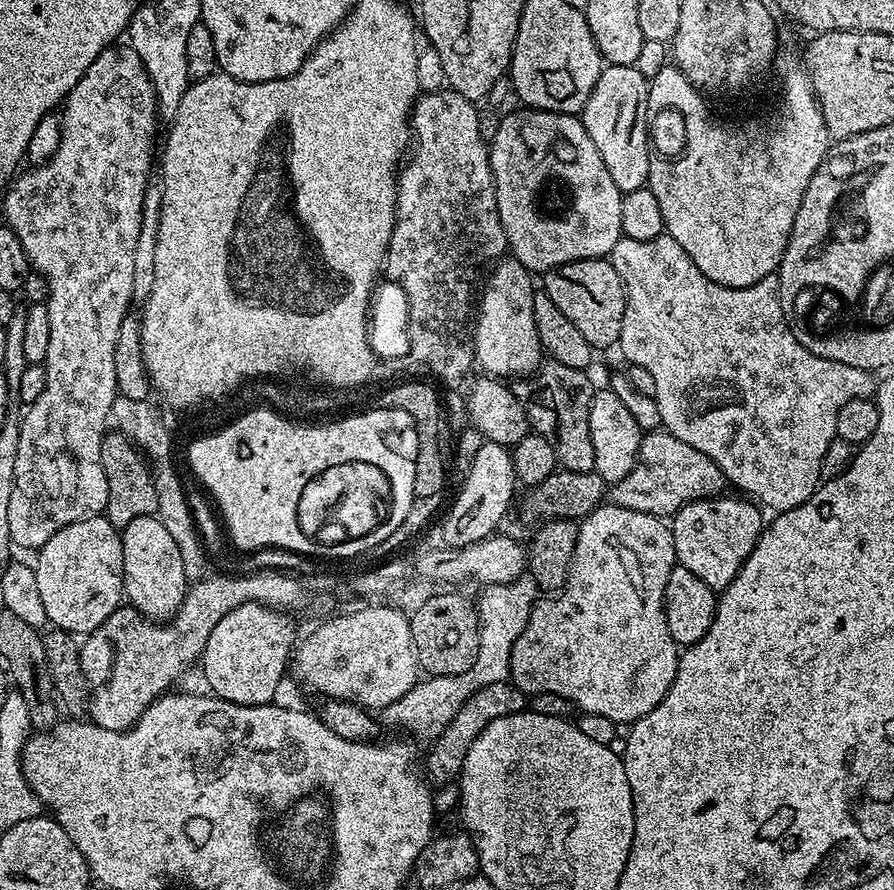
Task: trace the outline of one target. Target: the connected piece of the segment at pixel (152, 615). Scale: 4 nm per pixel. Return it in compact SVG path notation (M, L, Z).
M157 516L134 518L122 530L124 541L124 594L127 603L150 620L163 622L182 606L190 581L184 573L178 542Z

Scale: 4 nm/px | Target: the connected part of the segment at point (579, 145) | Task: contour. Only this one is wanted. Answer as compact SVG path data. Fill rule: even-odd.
M521 107L521 112L512 112L509 116L506 114L500 116L500 125L498 126L498 134L490 141L488 157L490 158L490 166L492 167L492 177L496 179L496 201L498 202L498 212L502 218L502 226L506 230L506 238L511 255L518 263L533 274L543 274L549 272L551 268L556 268L560 264L566 262L574 262L575 260L598 260L607 257L611 253L612 248L622 235L622 194L618 190L618 186L614 186L614 178L610 178L610 170L606 170L606 162L602 162L602 154L598 154L598 146L594 146L594 142L590 142L590 134L586 134L586 126L583 119L579 115L571 116L570 114L562 114L561 112L543 112L541 108Z

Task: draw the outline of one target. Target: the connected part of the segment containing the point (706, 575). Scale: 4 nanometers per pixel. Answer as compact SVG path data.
M740 494L728 495L683 504L670 520L677 565L702 578L702 582L717 594L734 582L738 570L742 570L746 558L750 558L766 523L765 513L751 499Z

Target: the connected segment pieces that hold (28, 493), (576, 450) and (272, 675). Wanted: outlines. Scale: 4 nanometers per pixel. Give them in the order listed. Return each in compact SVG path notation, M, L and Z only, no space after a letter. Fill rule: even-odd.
M109 46L102 50L102 54L98 54L98 58L94 58L94 62L90 62L90 66L86 70L86 74L82 74L80 81L75 84L72 88L72 93L69 94L67 100L62 105L62 119L60 121L60 141L57 144L57 148L54 150L51 157L43 163L37 163L32 169L33 172L21 171L19 175L11 181L10 187L3 193L4 196L4 220L3 223L10 230L14 230L14 234L18 238L18 242L22 242L22 250L26 250L26 258L28 259L29 265L33 269L36 268L44 275L44 280L48 283L48 297L46 297L46 303L48 306L48 313L50 314L50 350L46 350L46 358L44 359L44 373L46 374L46 390L42 390L42 394L38 394L38 398L34 403L27 405L26 411L23 413L20 422L20 433L18 434L18 459L14 461L14 490L10 494L10 538L12 539L13 545L17 549L20 548L32 548L31 550L38 550L46 542L50 542L50 538L54 538L54 534L58 534L58 530L62 530L62 526L70 526L70 522L78 522L84 516L99 516L108 507L108 491L106 490L106 474L102 470L102 454L100 453L100 447L104 441L106 435L106 429L110 424L110 417L112 415L112 403L115 402L118 395L116 382L115 382L115 370L114 370L114 350L115 342L118 339L119 326L122 325L124 317L129 315L130 309L133 307L132 303L132 291L134 290L134 250L138 247L138 230L142 230L142 206L144 205L144 199L146 198L146 190L148 189L150 181L154 176L154 160L152 164L152 151L157 151L158 142L156 146L156 120L158 121L158 113L156 110L156 95L154 94L154 86L150 82L150 78L146 74L146 66L142 66L142 58L138 58L138 54L130 46Z
M549 359L541 363L535 372L517 379L511 385L513 394L526 405L533 421L553 420L556 423L550 431L550 439L556 451L556 463L565 472L591 472L594 469L594 442L590 442L590 402L594 387L588 374L585 369L562 366L557 360Z
M243 604L230 610L226 618L210 630L210 638L206 638L202 665L204 680L212 687L209 688L211 695L238 706L273 703L284 680L284 671L287 668L289 671L290 657L298 640L292 618L289 613L267 608L265 604Z

